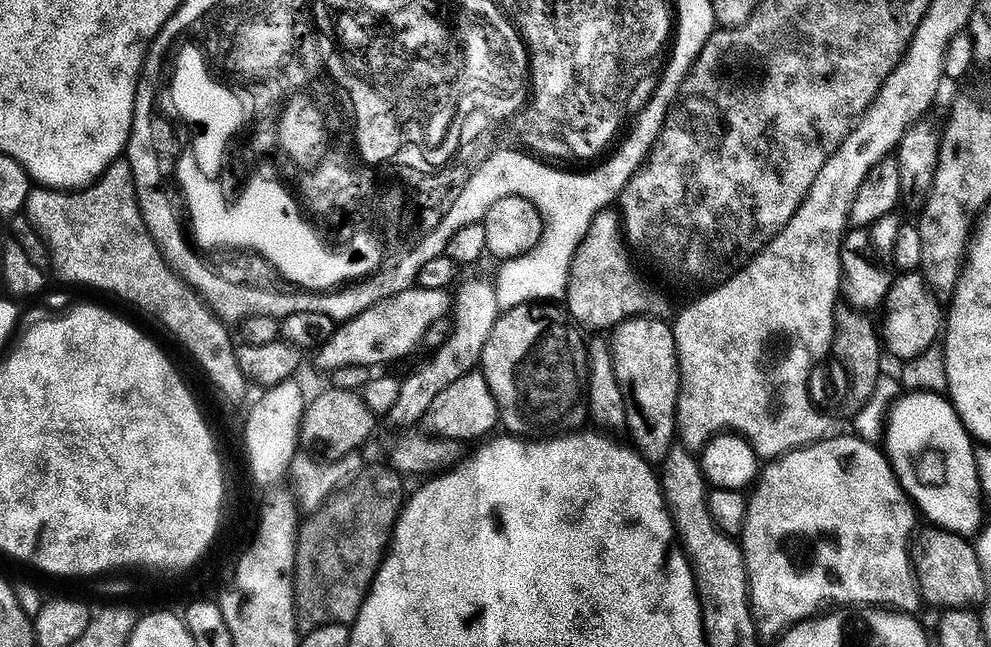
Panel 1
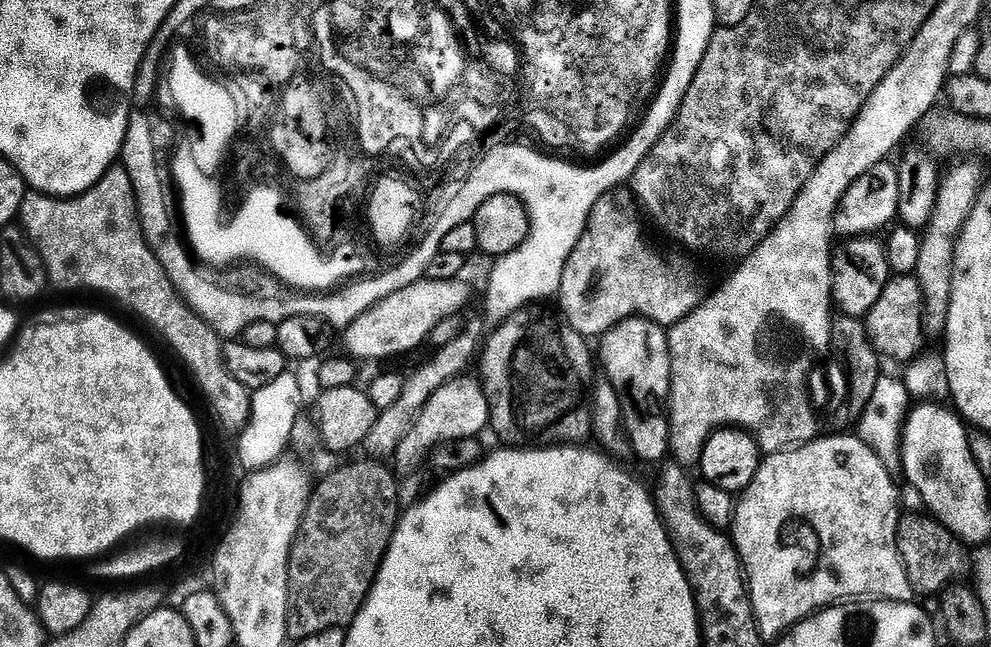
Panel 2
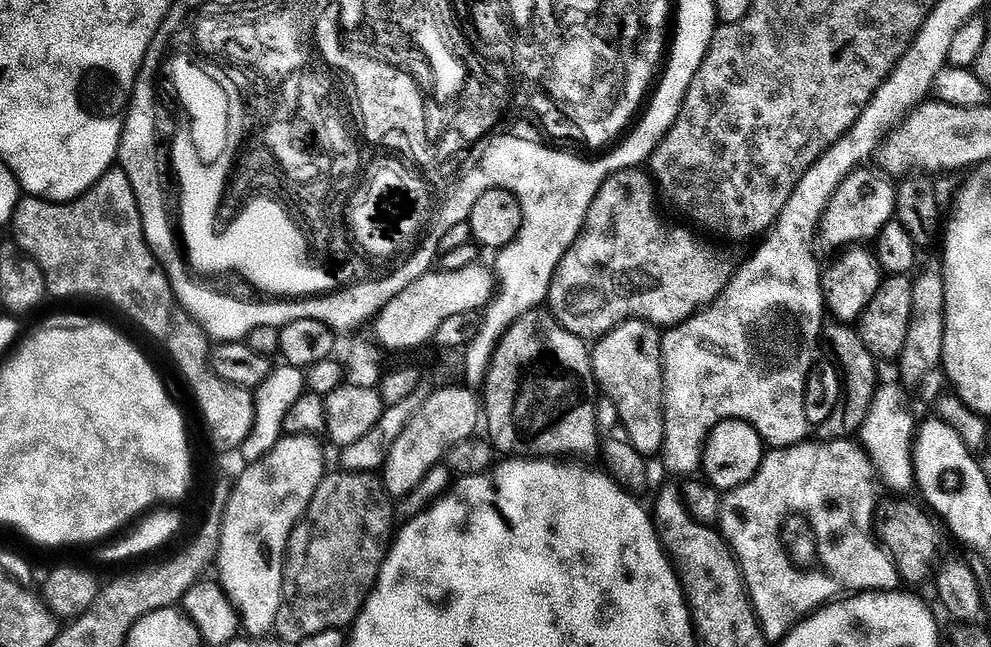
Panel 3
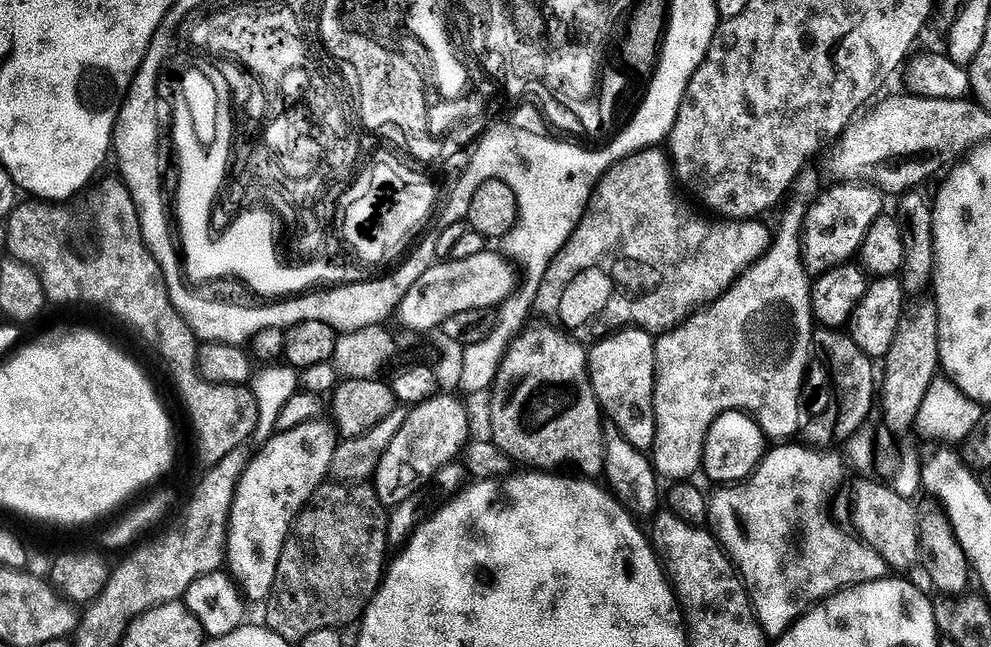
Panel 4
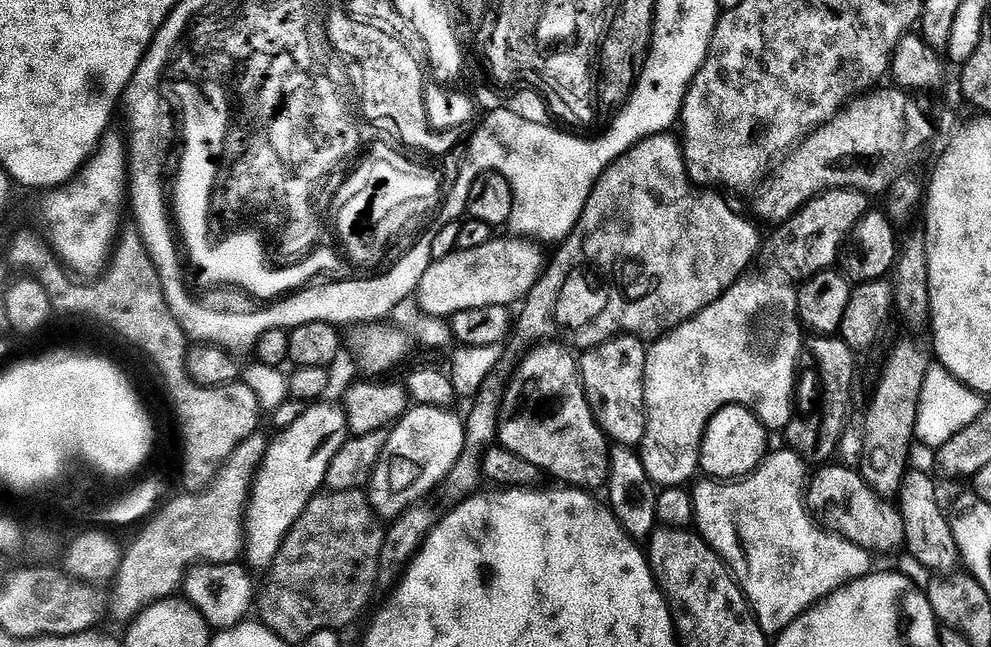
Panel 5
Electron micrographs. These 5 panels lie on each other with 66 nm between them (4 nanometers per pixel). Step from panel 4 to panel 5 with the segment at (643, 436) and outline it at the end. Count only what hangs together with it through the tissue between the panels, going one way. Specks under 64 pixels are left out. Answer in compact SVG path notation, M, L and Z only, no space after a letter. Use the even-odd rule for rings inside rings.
M631 334L617 336L585 351L578 360L582 391L596 423L609 441L620 446L636 446L644 438L644 371L648 348L645 341Z

